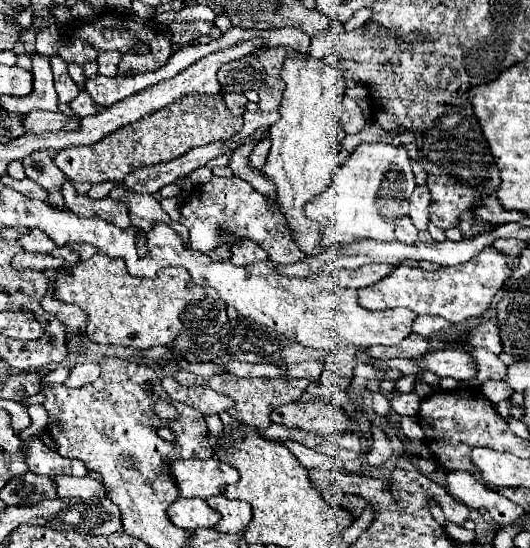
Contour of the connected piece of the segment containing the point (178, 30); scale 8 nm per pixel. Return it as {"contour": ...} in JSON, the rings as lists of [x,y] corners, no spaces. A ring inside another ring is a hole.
{"contour":[[[191,21],[191,23],[173,23],[171,25],[171,41],[173,41],[173,51],[177,51],[179,47],[191,43],[193,39],[201,37],[201,35],[209,35],[213,23],[207,21]]]}

